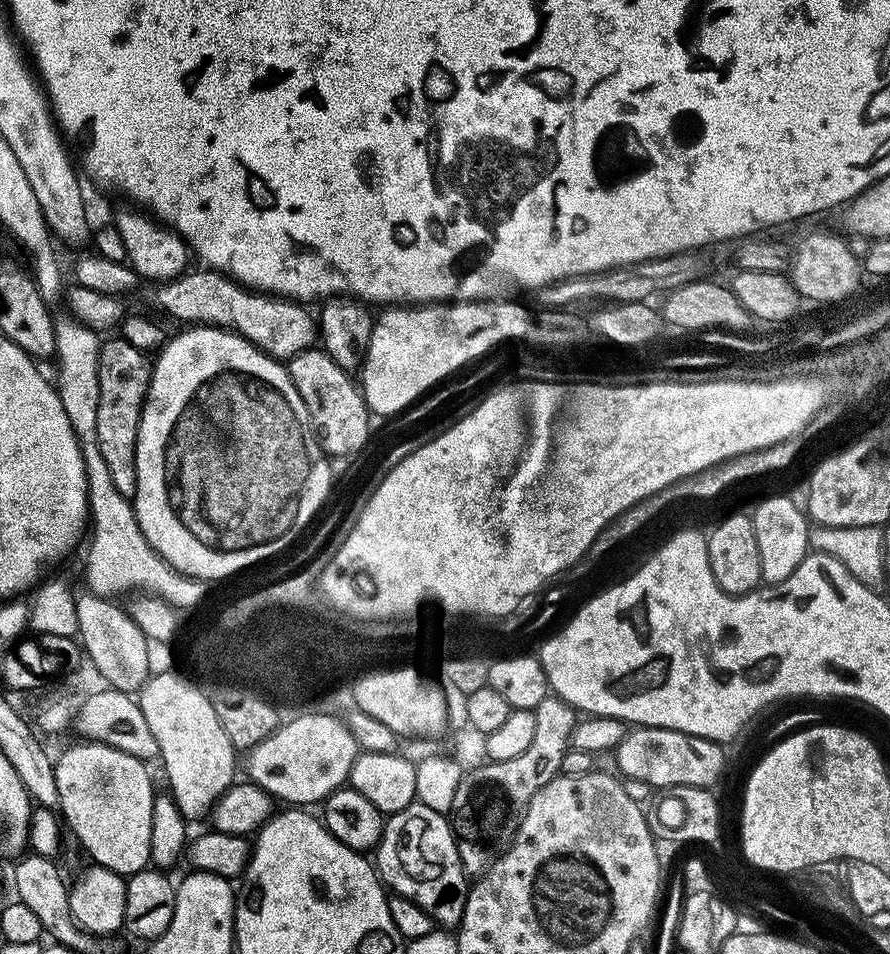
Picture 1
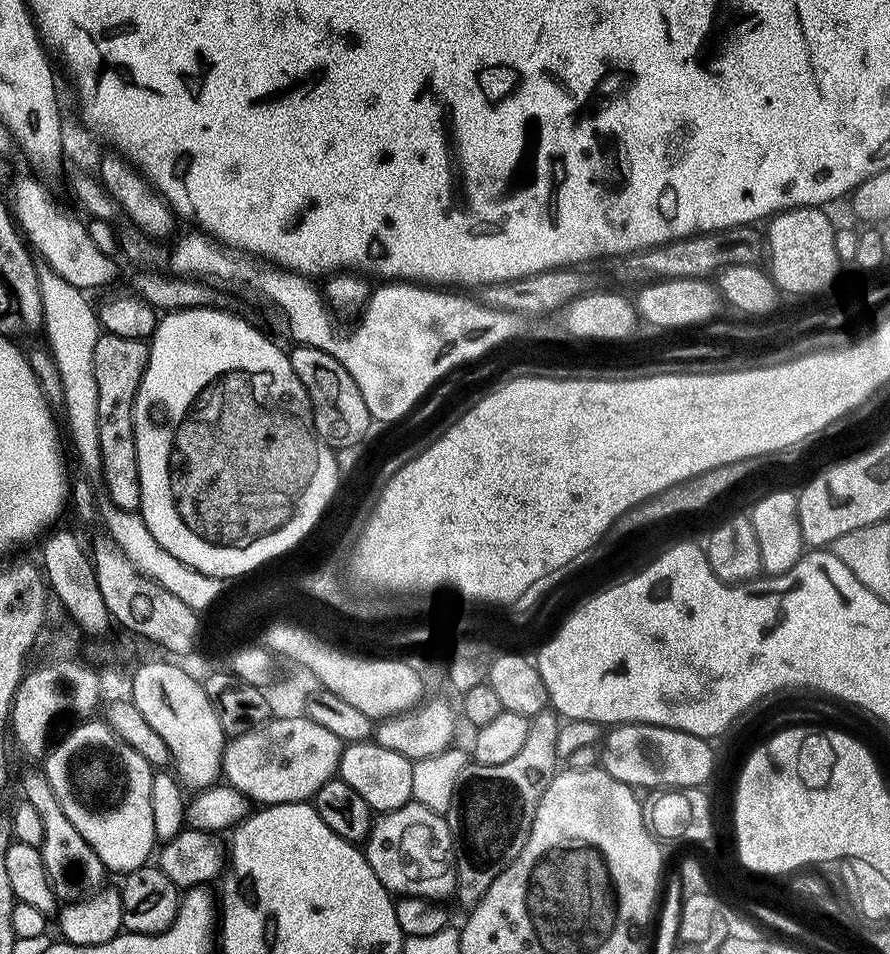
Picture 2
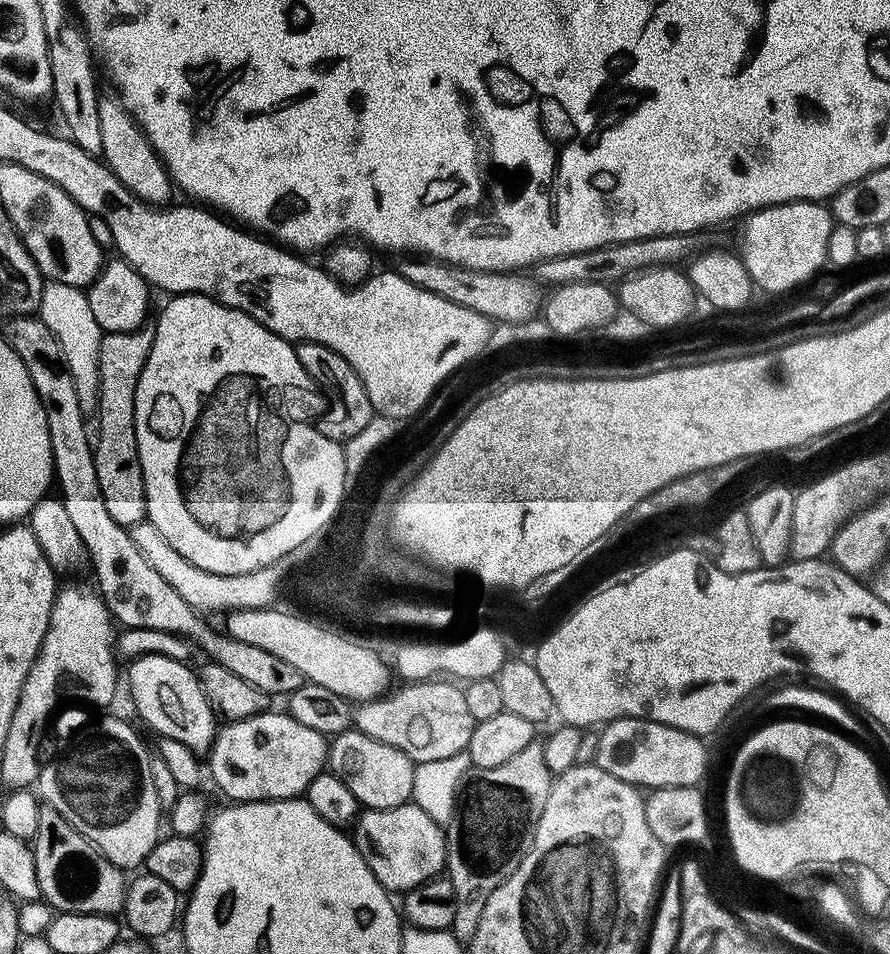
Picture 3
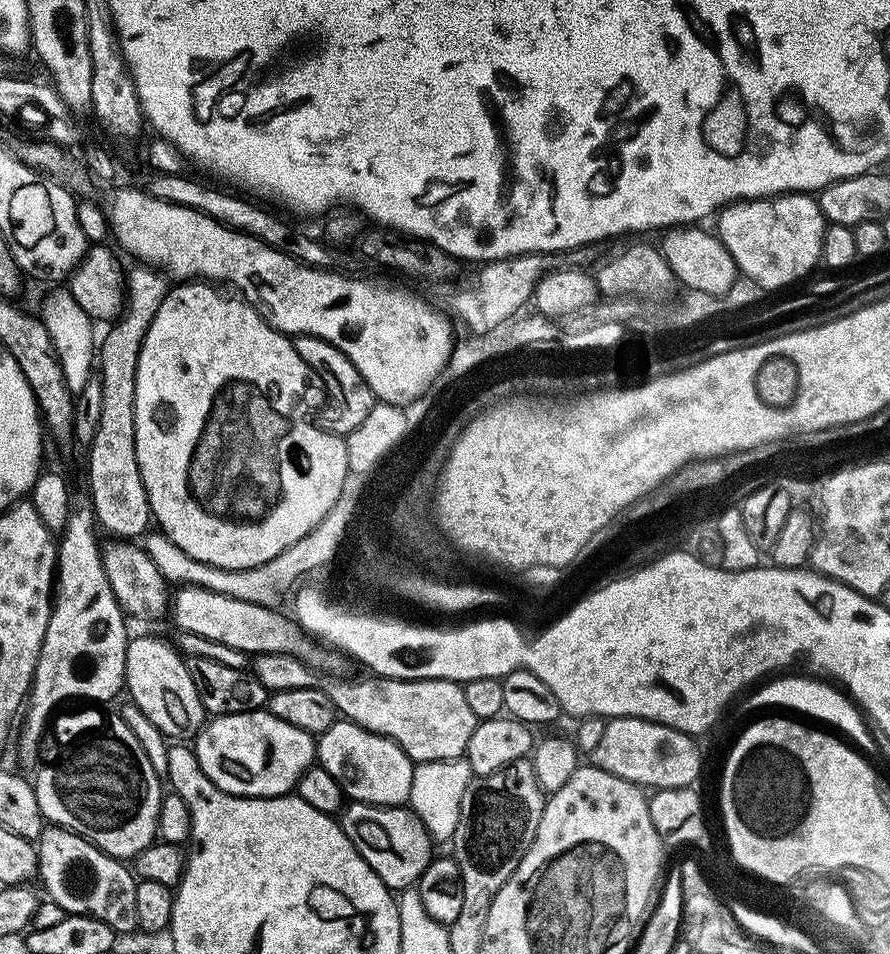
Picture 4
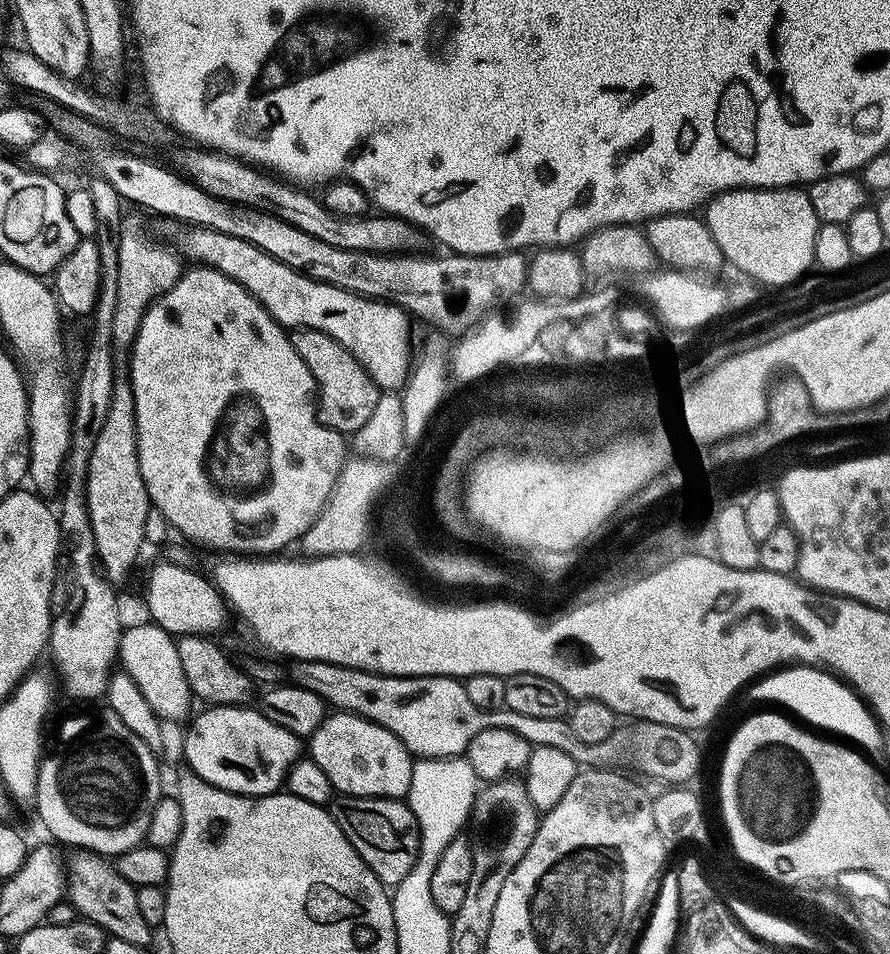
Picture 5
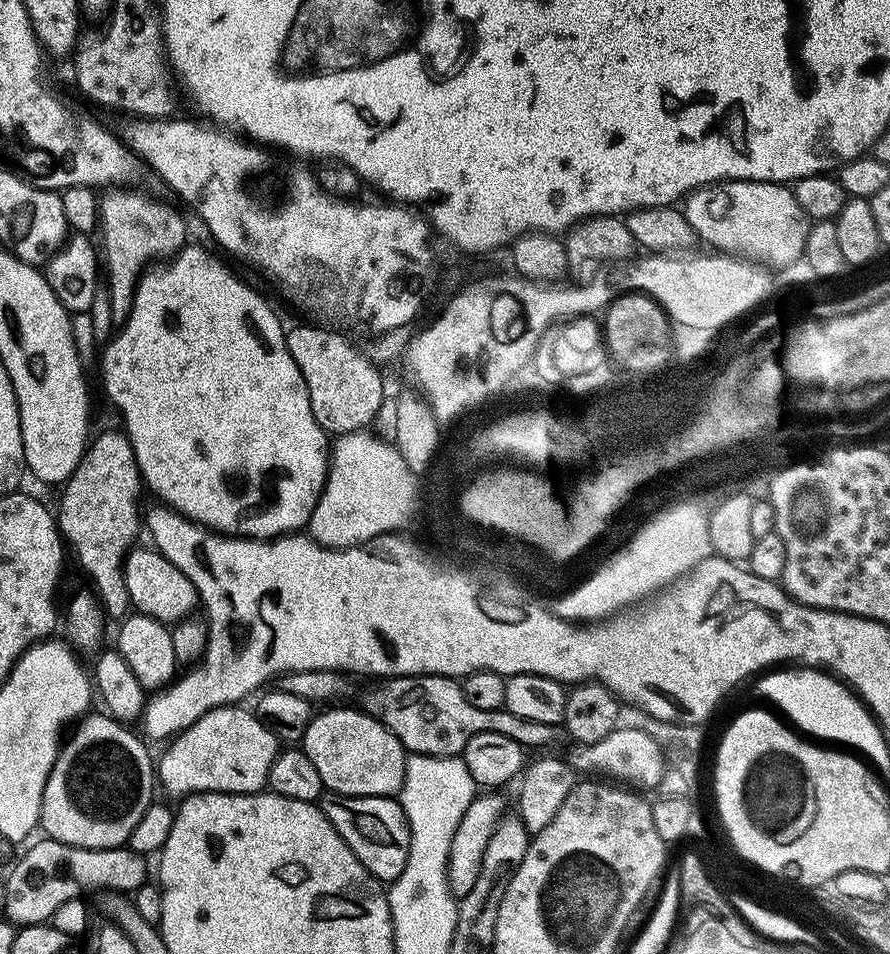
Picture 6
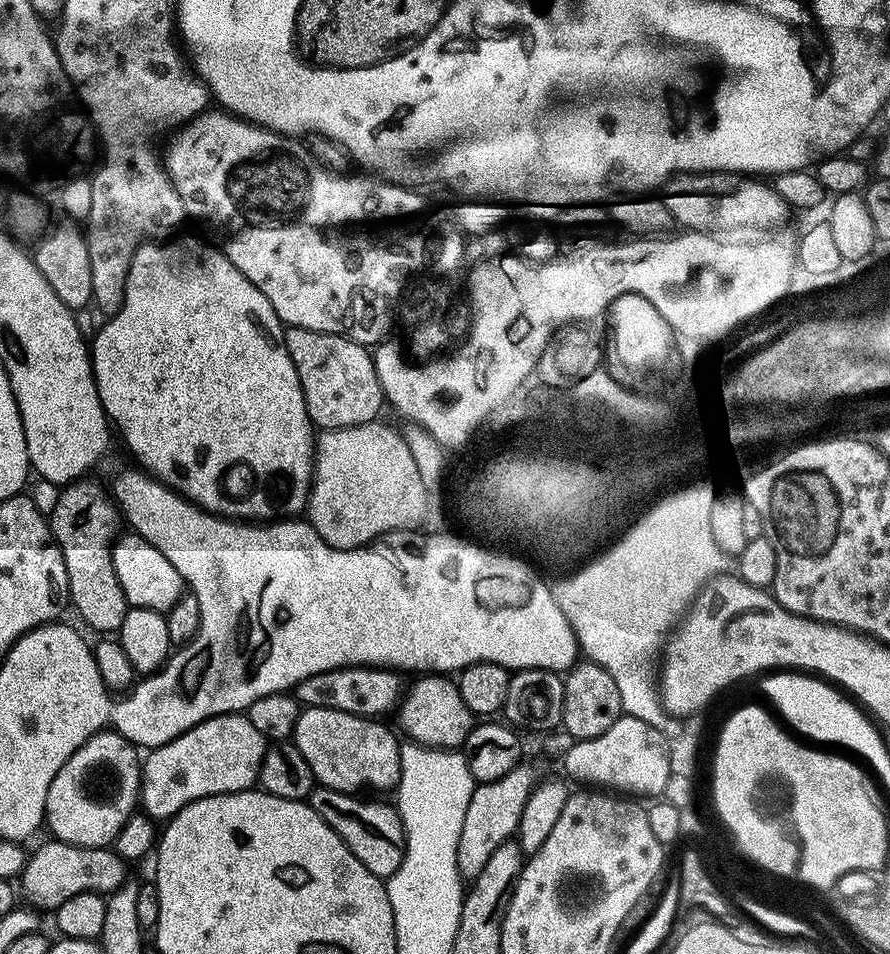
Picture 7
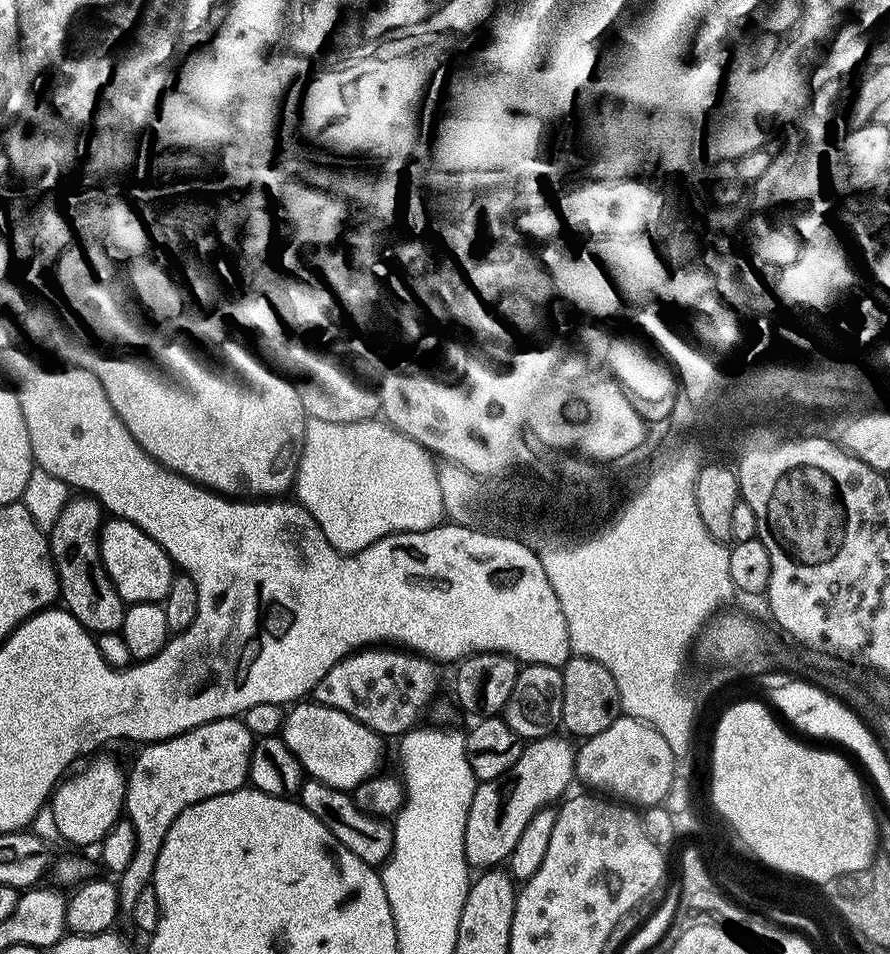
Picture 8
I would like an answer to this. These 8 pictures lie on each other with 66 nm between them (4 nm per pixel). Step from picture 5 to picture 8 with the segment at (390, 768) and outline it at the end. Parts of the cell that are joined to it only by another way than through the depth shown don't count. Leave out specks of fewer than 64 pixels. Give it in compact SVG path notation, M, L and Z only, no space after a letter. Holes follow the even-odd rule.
M319 702L308 703L297 703L291 709L293 712L285 715L282 738L311 779L329 784L331 788L354 790L361 782L381 771L385 737L350 718L350 714L342 710L327 708Z

